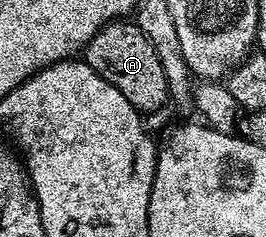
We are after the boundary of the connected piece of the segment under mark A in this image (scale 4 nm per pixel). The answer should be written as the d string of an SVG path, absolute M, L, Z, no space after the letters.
M115 21L101 27L96 37L92 37L92 41L84 48L84 62L96 69L96 73L100 73L108 85L116 85L116 89L128 97L128 101L139 113L167 106L168 92L160 57L156 57L156 49L152 49L148 37L144 37L137 23Z

